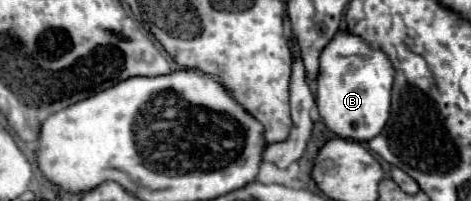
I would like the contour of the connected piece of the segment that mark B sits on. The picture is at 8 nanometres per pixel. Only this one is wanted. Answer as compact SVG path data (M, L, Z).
M338 31L320 53L320 73L316 79L316 85L318 85L316 105L326 127L334 131L338 137L354 139L354 141L370 141L382 131L382 127L386 125L390 117L390 91L394 81L394 67L382 51L380 51L380 71L374 71L372 59L374 59L374 49L366 45L362 37L352 35L348 31Z

